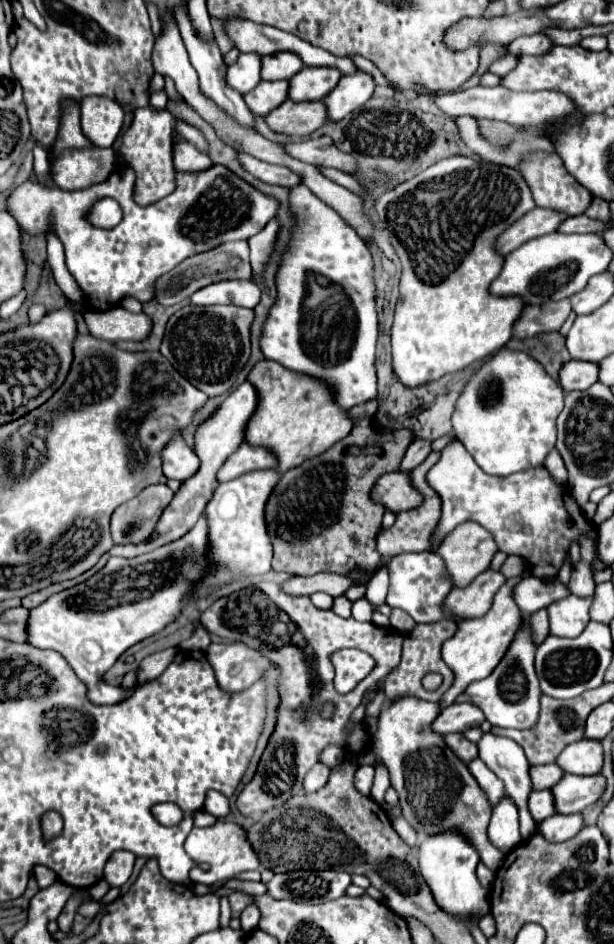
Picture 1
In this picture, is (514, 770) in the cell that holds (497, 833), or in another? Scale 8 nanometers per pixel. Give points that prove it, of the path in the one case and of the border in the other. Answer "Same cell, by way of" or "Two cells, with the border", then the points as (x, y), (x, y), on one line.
Two cells, with the border (507, 798), (511, 798), (511, 800), (513, 800), (513, 802), (517, 805), (520, 822), (520, 833), (521, 838), (523, 840)

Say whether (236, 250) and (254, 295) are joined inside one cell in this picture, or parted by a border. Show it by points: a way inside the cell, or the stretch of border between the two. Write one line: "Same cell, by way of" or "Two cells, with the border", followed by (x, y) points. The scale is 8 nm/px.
Two cells, with the border (189, 301), (189, 298), (196, 291), (199, 291), (206, 285), (230, 279), (254, 278)

